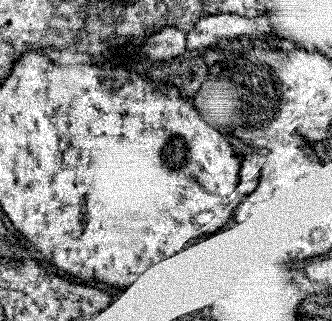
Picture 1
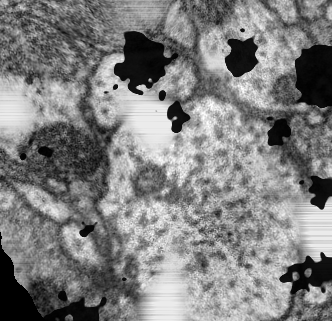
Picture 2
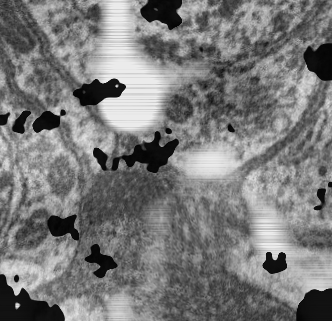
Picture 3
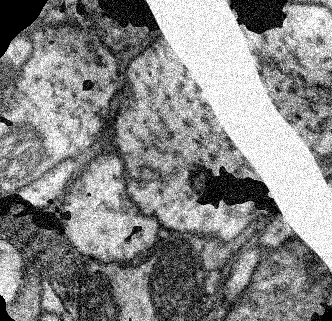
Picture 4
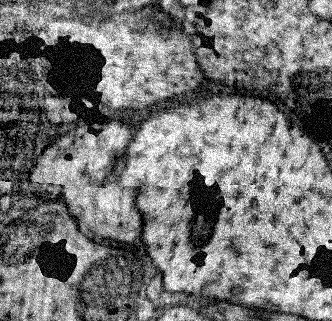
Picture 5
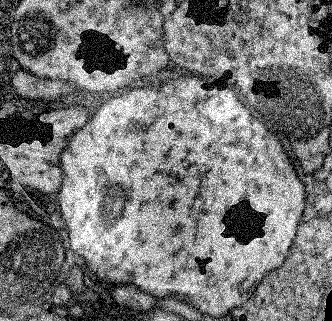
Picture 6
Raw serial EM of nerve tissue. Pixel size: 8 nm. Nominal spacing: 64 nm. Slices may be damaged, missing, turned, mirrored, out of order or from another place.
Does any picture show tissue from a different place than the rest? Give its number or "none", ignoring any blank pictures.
3

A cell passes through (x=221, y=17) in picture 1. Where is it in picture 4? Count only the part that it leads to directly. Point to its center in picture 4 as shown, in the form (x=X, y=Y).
(x=238, y=284)

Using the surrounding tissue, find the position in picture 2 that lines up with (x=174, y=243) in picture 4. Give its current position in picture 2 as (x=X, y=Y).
(x=93, y=147)

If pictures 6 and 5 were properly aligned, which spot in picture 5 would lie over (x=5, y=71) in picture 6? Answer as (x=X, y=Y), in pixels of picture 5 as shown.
(x=35, y=106)

